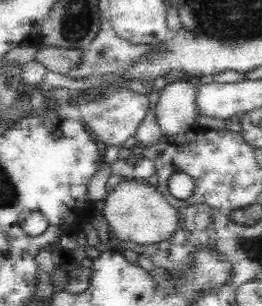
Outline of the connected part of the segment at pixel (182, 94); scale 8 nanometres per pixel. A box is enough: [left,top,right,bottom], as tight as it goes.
[155,82,197,137]

